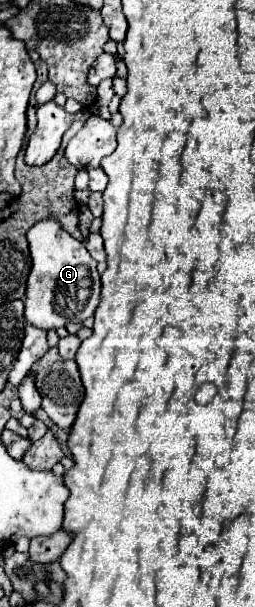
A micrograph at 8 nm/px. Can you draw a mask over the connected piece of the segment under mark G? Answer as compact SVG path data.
M56 219L38 221L28 231L32 271L26 285L26 321L38 329L58 329L68 323L82 323L100 305L100 273L84 243L66 233Z

